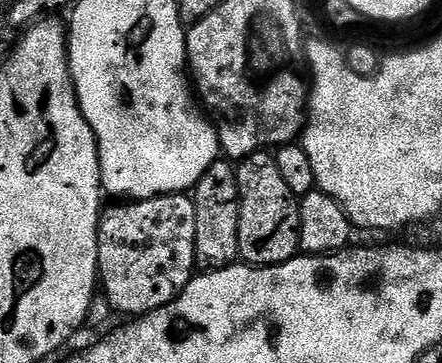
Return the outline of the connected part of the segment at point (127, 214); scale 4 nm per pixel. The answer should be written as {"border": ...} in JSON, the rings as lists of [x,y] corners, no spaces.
{"border":[[[180,192],[178,194],[162,194],[161,196],[157,196],[156,198],[140,198],[138,200],[127,200],[122,204],[115,204],[119,206],[111,206],[108,205],[106,209],[102,211],[101,217],[99,219],[99,282],[101,283],[101,290],[107,293],[107,298],[111,301],[111,306],[115,310],[120,310],[121,313],[127,314],[126,316],[138,316],[141,314],[148,314],[149,312],[153,312],[157,308],[161,308],[165,304],[169,304],[173,299],[179,296],[182,290],[189,285],[192,280],[193,275],[196,273],[196,265],[195,265],[195,237],[197,236],[197,216],[195,215],[195,200],[194,197],[188,196],[186,193]]]}

